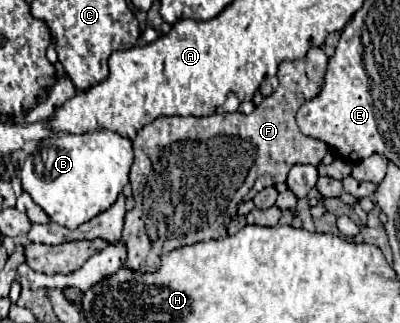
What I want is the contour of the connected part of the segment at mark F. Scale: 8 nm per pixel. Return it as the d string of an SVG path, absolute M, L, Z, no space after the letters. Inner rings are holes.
M310 48L300 60L282 62L278 66L280 86L274 94L266 96L252 114L212 114L212 116L162 116L144 126L134 138L134 164L130 170L130 184L134 194L134 208L126 212L120 244L126 246L124 266L134 272L154 272L160 258L174 248L222 238L226 226L236 214L240 202L252 200L258 190L286 182L288 170L294 164L320 164L328 152L318 138L306 138L298 130L296 112L302 102L318 96L322 90L328 58L322 48Z

